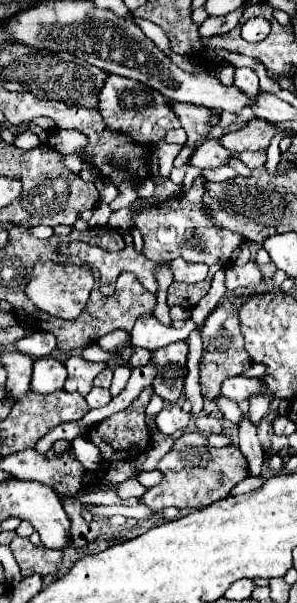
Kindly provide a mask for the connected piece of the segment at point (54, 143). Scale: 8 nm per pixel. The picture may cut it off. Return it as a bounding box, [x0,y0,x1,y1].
[49,130,87,154]

